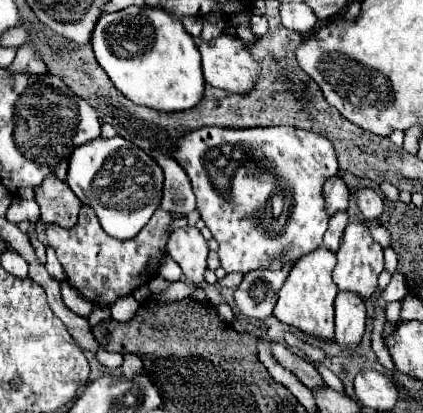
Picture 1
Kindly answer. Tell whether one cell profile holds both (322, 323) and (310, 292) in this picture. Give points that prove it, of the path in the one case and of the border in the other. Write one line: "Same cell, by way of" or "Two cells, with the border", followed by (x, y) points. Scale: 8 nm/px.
Same cell, by way of (313, 308)

